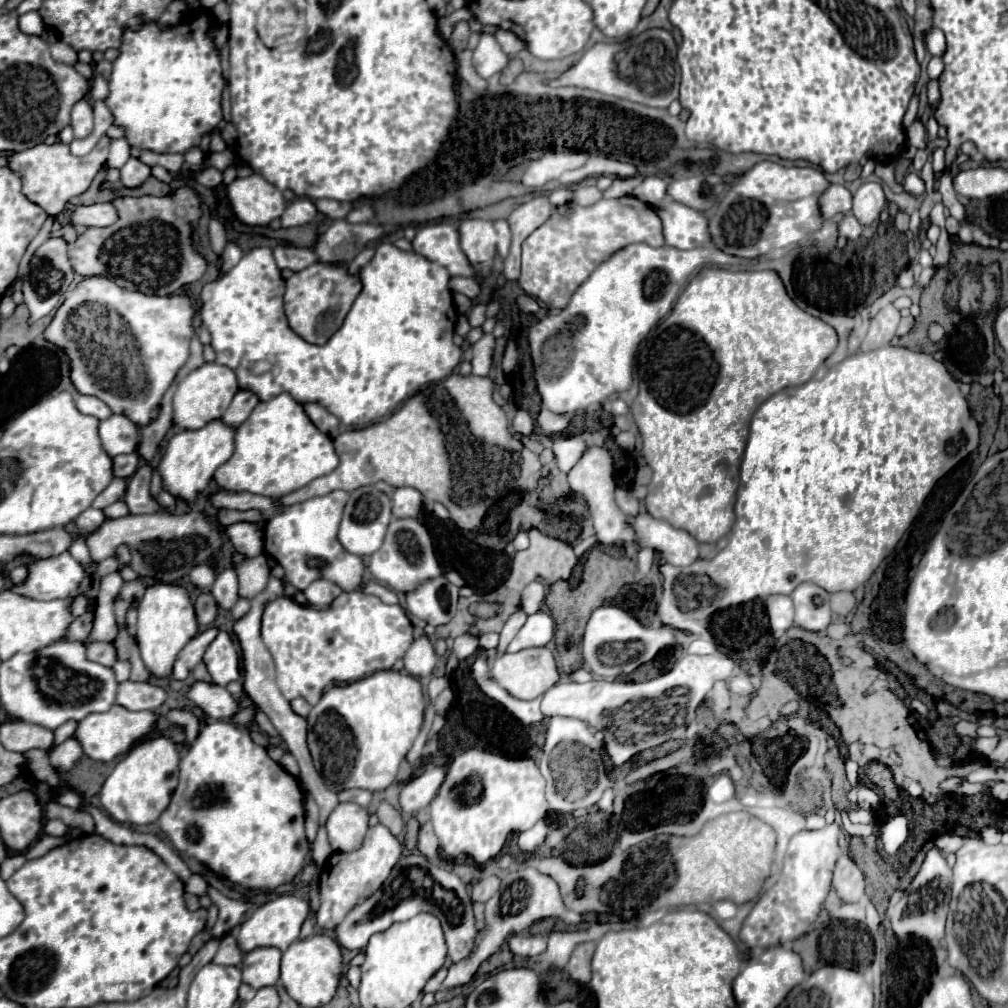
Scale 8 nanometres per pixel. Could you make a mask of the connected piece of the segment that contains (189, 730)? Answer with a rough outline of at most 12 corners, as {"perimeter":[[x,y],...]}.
{"perimeter":[[170,710],[168,720],[184,728],[186,740],[198,738],[198,718],[186,710]]}

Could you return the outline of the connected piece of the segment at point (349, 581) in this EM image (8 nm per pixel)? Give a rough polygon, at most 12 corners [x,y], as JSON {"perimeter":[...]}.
{"perimeter":[[348,492],[288,506],[264,556],[298,590],[360,588],[362,558],[336,538]]}

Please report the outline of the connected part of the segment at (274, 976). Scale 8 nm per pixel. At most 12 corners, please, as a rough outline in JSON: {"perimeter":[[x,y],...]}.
{"perimeter":[[278,948],[244,954],[242,982],[256,990],[276,984]]}

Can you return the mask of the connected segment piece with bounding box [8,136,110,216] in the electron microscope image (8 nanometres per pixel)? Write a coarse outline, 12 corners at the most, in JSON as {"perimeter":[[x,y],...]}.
{"perimeter":[[106,136],[88,156],[38,144],[10,156],[22,194],[58,216],[102,170]]}

